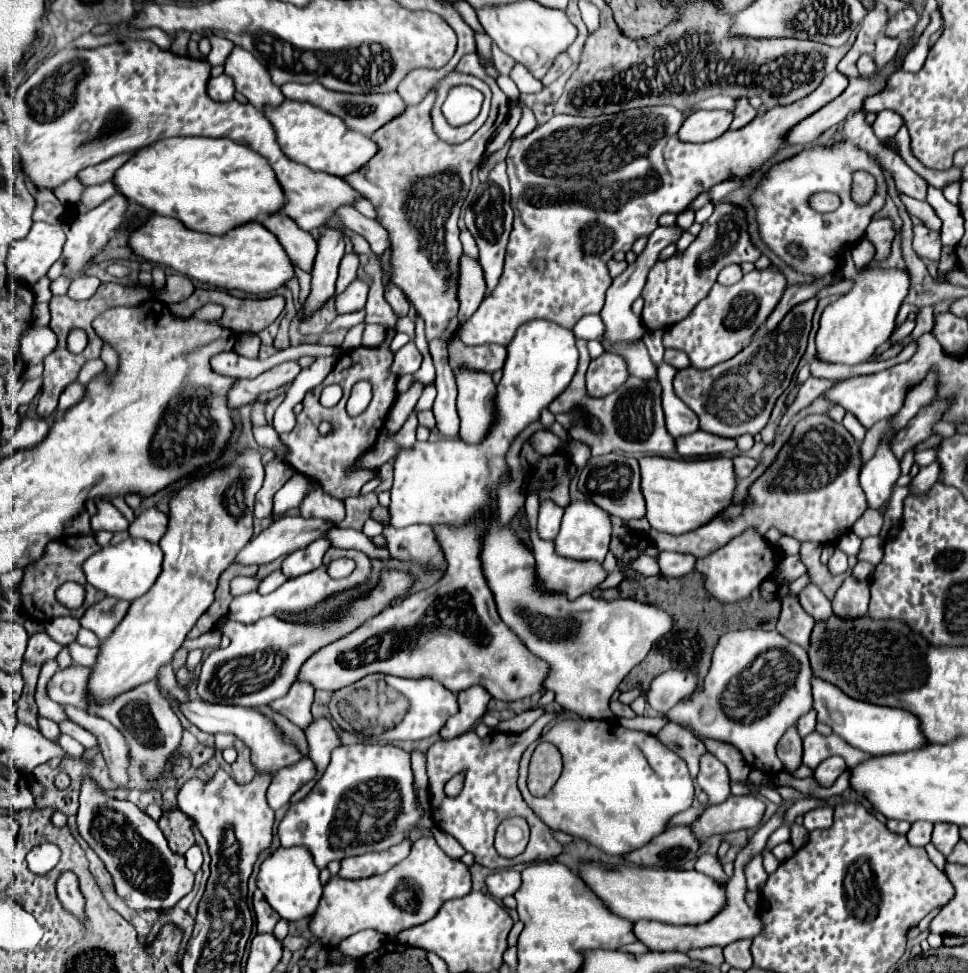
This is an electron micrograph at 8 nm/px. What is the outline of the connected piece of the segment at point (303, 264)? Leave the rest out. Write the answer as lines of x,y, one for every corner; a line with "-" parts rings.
276,212
276,216
266,216
262,224
278,236
292,262
296,262
304,272
312,270
316,258
316,242
310,232
300,230
298,224
282,212

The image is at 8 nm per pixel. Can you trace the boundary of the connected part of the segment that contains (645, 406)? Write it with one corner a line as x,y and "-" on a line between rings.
576,340
576,348
580,352
578,370
576,370
572,382
568,384
568,388
560,396
556,396
556,400
552,400
552,404
548,408
554,414
576,412
576,410
588,412
588,416
596,416
596,420
600,420
600,426
604,426
604,432
600,432
600,436
596,436
596,432
592,432
592,428
584,428
584,424
572,424
570,436
574,440
586,442
592,448
594,456
608,454
614,450
632,452
632,454
638,454
638,452
640,454
656,454
656,456
676,454
674,438
668,434
668,430
664,426
660,382
658,380
640,380
640,378
628,376
628,380
616,392
612,392
608,396
592,398
592,396
588,396
586,384
584,384
584,374
586,374
586,368
590,364
586,340

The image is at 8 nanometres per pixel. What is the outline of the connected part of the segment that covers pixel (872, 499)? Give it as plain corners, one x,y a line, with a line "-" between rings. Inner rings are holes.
890,438
884,440
874,454
872,460
868,460
860,472
860,484
866,494
868,508
882,508
884,502
890,498
892,488
896,480
900,478
900,462
890,452

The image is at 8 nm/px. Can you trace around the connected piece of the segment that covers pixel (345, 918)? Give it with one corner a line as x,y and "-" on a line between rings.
420,836
414,840
410,856
384,874
360,880
332,876
324,886
320,906
314,912
310,926
340,926
340,932
346,934
372,928
376,932
384,932
387,938
396,938
406,928
434,918
446,900
462,898
470,892
470,888
472,876
468,866
442,852
432,836

